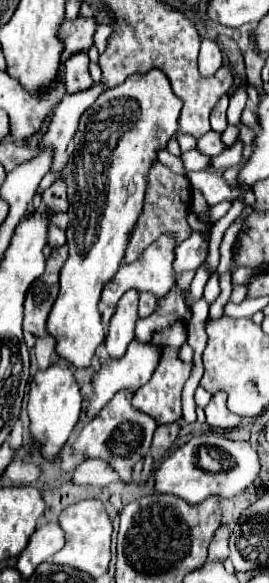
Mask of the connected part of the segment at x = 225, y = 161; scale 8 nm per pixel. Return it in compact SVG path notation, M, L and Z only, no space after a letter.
M237 140L230 148L225 149L222 154L212 157L212 168L216 170L221 167L233 166L242 162L244 159L242 149L242 142Z

